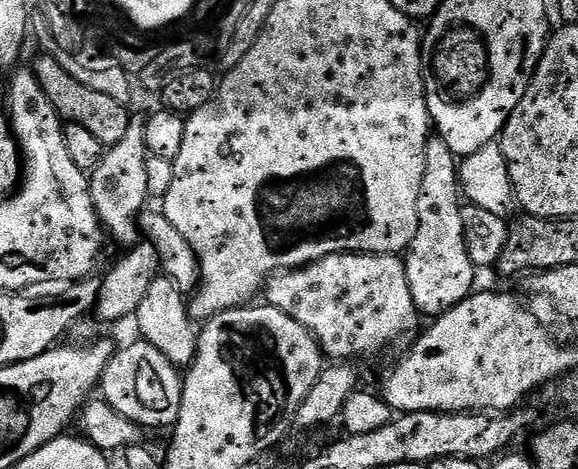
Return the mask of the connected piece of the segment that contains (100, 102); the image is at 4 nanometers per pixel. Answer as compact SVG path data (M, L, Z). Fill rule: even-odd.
M42 53L42 56L32 63L32 69L36 73L44 93L48 93L48 101L52 101L52 105L63 120L84 125L84 129L90 130L102 143L103 148L109 149L120 141L124 141L124 135L128 133L132 122L129 111L131 108L127 104L115 101L105 93L96 93L96 89L88 89L88 85L76 81L76 77L69 75L58 64L57 58L53 54Z

